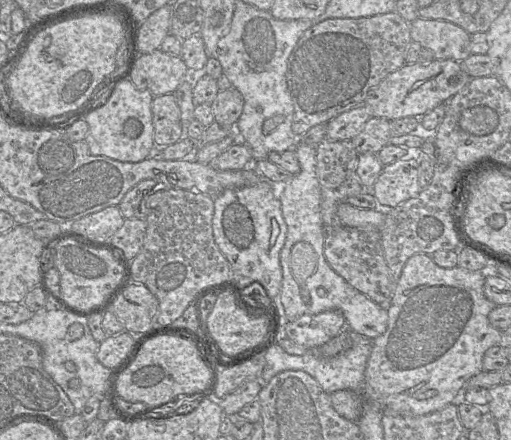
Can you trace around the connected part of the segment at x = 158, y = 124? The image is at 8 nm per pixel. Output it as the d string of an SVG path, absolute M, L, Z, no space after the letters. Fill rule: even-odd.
M174 94L154 96L152 119L156 148L163 149L183 138L180 109Z

